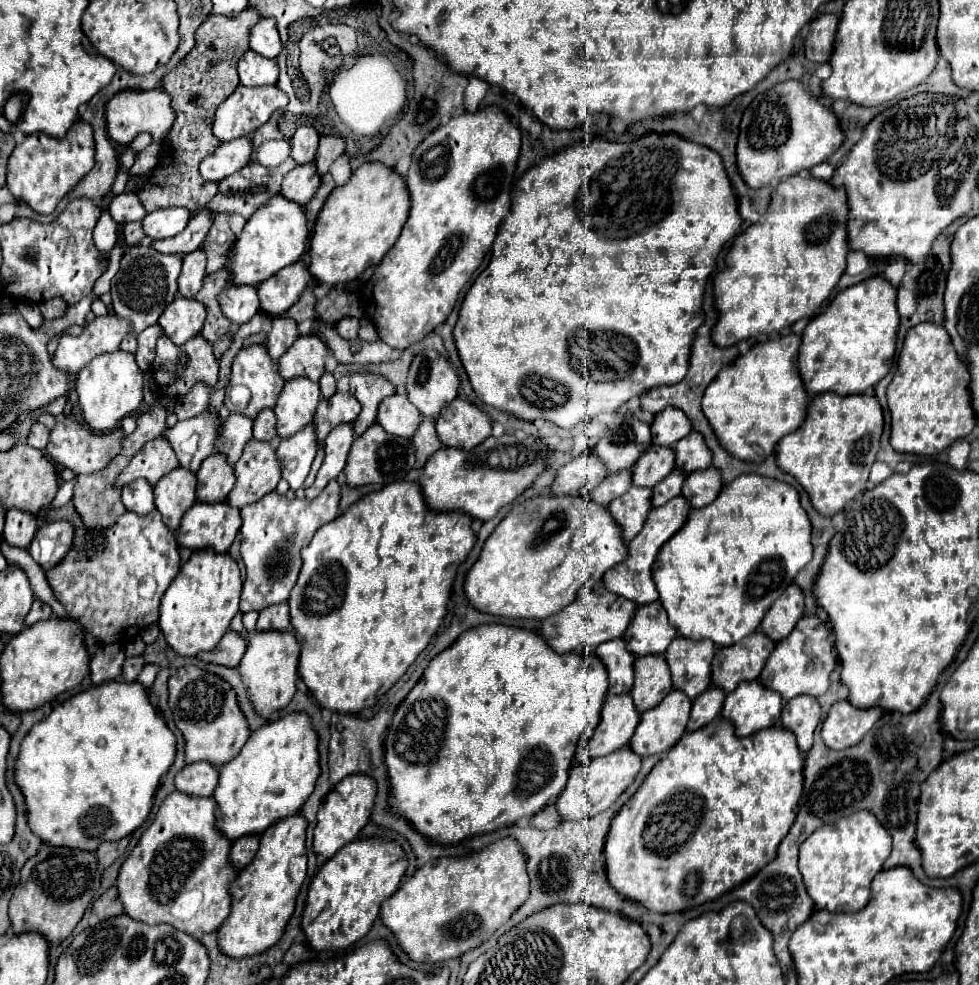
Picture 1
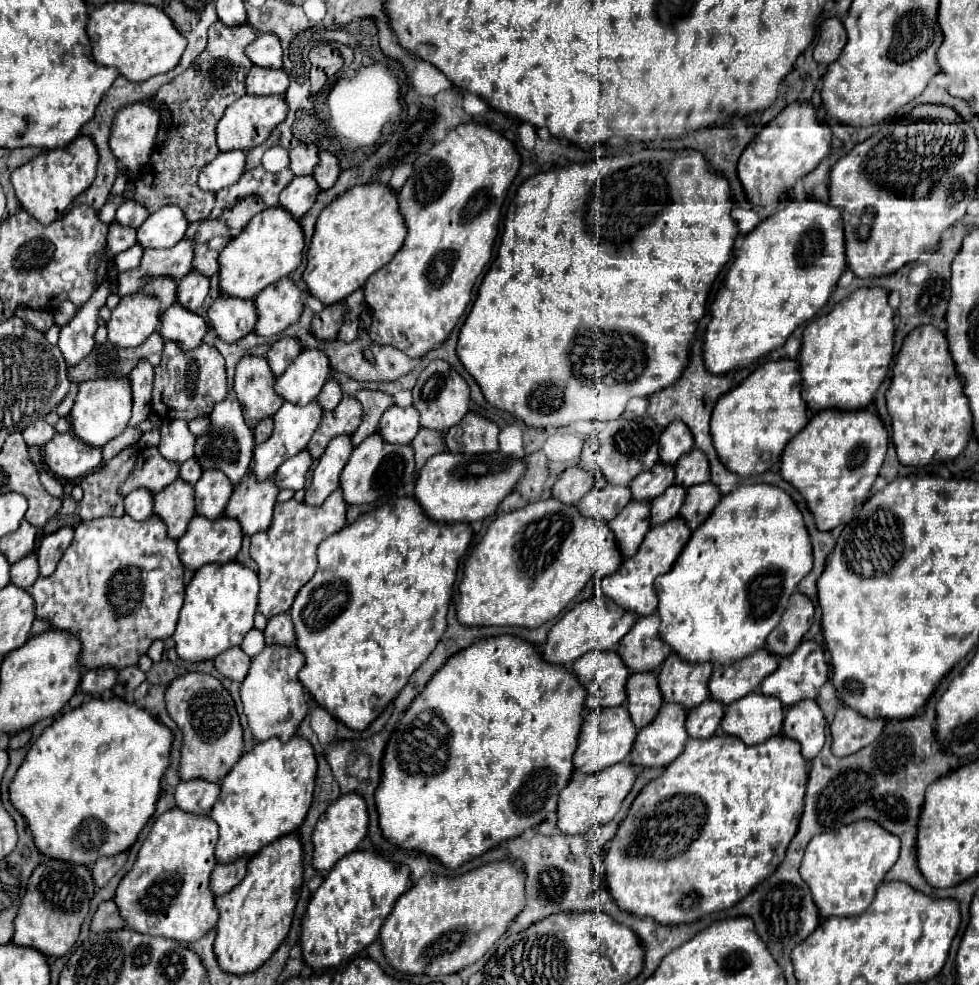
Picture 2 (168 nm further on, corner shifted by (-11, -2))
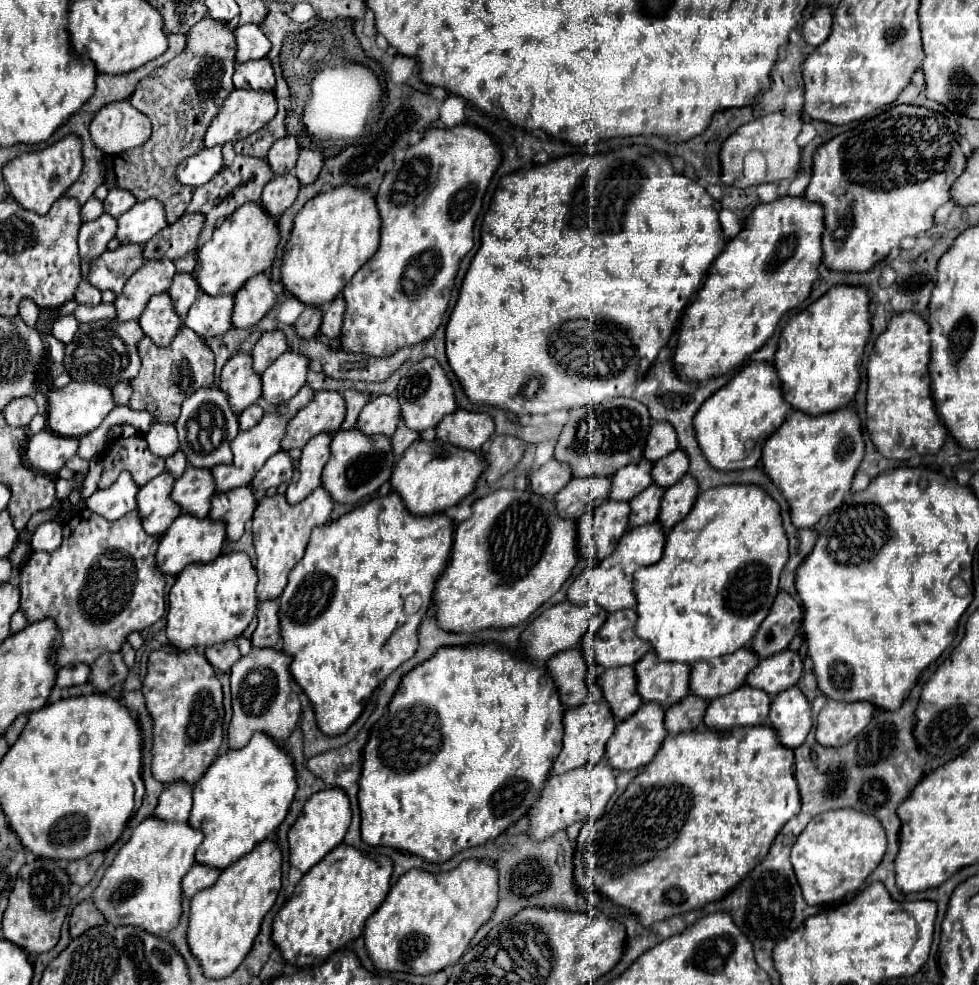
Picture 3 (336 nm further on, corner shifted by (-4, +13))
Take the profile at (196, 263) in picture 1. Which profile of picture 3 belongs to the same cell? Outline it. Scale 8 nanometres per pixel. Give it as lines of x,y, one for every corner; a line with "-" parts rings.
177,272
173,276
173,284
169,288
169,296
175,304
175,310
179,312
179,316
187,316
191,304
195,302
195,298
201,294
197,278
189,272

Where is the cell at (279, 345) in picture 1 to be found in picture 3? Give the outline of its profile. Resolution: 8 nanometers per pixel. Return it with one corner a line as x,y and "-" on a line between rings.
271,330
271,332
265,332
255,348
251,350
251,356
253,356
253,368
257,374
261,374
267,366
271,366
283,352
287,352
287,340
283,340
283,332
279,330

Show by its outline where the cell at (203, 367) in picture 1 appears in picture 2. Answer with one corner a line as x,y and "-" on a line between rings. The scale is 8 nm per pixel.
166,343
162,351
162,361
154,367
154,387
152,387
152,411
162,419
182,419
192,421
196,417
208,415
210,407
226,399
226,369
224,357
216,347
206,343
196,349
182,351
174,343

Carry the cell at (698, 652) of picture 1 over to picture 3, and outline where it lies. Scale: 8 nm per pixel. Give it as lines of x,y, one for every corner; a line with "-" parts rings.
647,652
643,660
635,664
637,674
637,692
645,702
657,702
669,708
689,694
687,676
691,668
687,664
667,664
655,656
655,652

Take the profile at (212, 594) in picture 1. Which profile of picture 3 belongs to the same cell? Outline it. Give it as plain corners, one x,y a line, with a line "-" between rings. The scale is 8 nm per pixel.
229,552
211,564
191,564
179,576
169,592
167,638
179,650
207,648
219,642
235,640
251,622
257,606
257,572
251,558
243,552

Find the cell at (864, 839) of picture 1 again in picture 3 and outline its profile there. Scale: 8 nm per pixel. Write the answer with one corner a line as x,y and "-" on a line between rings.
853,808
831,810
815,816
791,848
791,864
803,890
803,898
807,904
819,906
855,896
863,888
867,876
881,862
885,848
885,828
875,816
855,812

